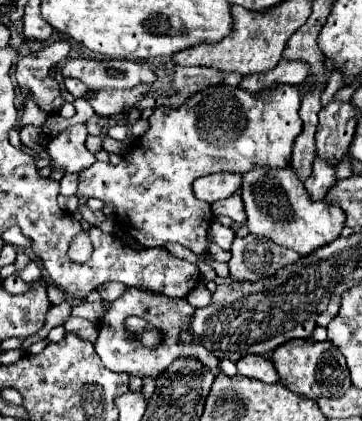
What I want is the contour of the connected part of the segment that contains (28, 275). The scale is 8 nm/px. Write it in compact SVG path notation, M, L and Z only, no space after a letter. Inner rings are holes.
M29 261L29 265L27 265L23 271L19 271L19 277L21 277L25 283L33 283L33 281L41 279L41 269L37 267L35 261Z

